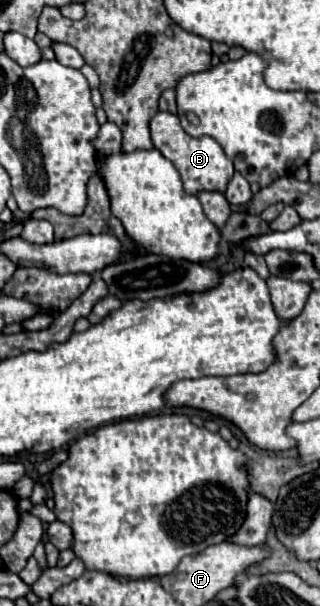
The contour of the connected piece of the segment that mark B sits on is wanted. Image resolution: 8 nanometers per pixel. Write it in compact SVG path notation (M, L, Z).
M158 112L152 120L150 120L150 132L152 132L152 142L154 148L166 158L170 160L184 184L184 190L188 194L198 194L202 190L216 190L216 192L224 192L226 184L228 184L228 158L224 154L224 150L220 148L220 144L208 136L204 138L192 138L184 132L184 128L180 126L180 120L176 114L170 112Z

